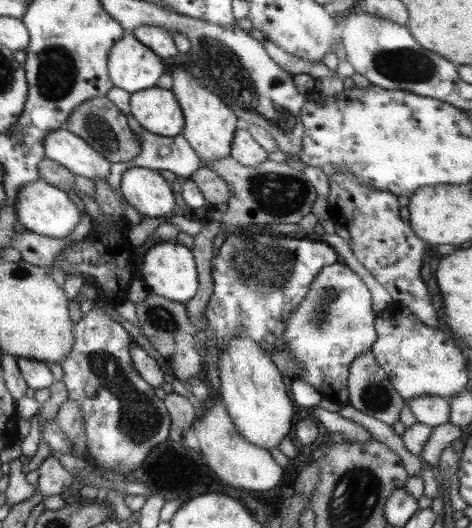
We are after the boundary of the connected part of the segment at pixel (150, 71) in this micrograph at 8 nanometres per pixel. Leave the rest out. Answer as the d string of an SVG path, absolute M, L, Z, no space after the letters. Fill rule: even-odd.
M126 31L110 50L108 71L115 87L135 93L157 87L165 66L158 54Z

